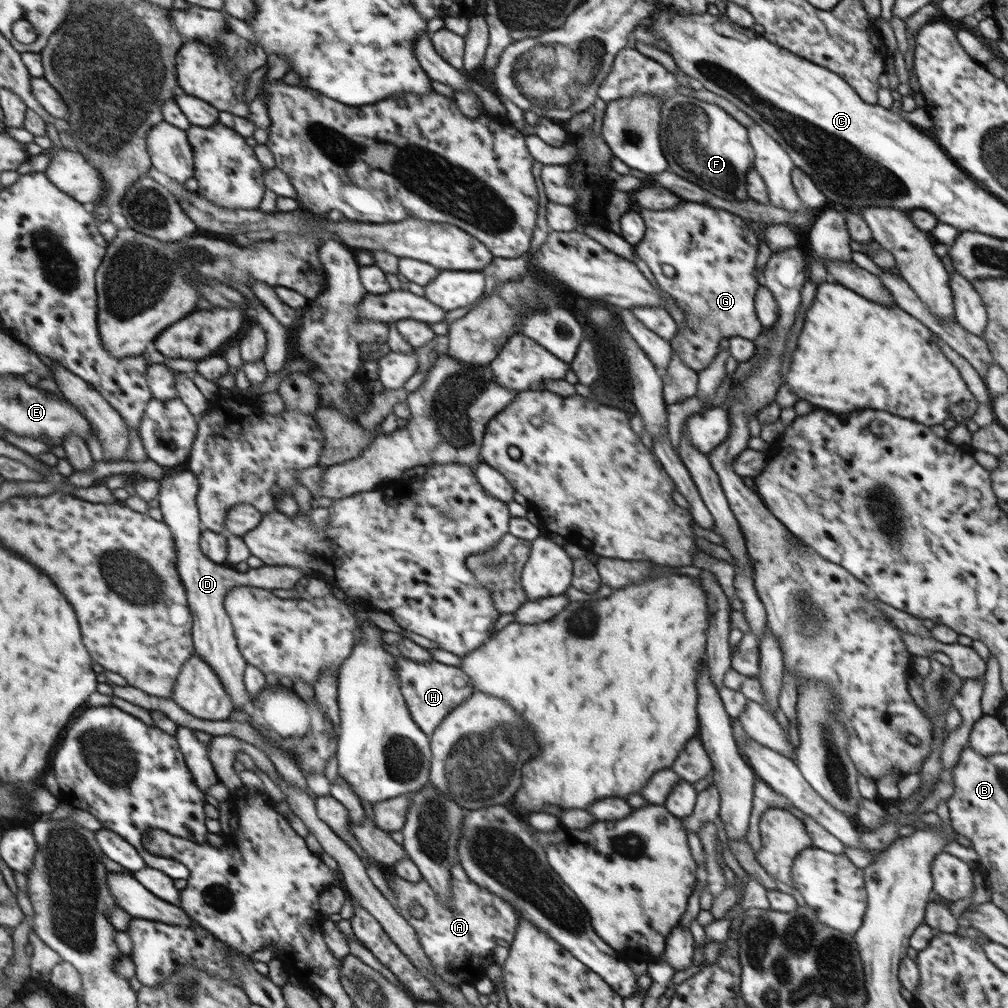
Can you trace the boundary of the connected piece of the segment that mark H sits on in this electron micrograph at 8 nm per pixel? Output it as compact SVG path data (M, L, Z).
M400 656L400 658L395 658L395 669L400 677L400 691L402 691L410 716L428 736L436 730L447 714L450 714L474 692L472 681L462 667L448 666L436 660L414 662Z

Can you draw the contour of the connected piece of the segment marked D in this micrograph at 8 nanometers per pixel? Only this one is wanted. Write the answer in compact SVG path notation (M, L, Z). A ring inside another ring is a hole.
M183 470L162 476L158 481L161 482L158 496L159 508L163 514L163 521L172 529L172 534L175 536L179 574L187 588L187 602L191 610L196 653L219 674L228 694L234 699L235 710L249 710L252 698L247 692L245 681L248 664L239 648L235 629L226 610L226 596L236 587L244 586L270 591L292 589L295 588L296 583L305 582L306 575L298 568L267 565L242 573L234 567L212 561L203 553L201 546L203 528L198 507L199 477L189 470Z

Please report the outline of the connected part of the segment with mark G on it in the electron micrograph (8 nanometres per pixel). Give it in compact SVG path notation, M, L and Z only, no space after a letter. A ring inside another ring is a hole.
M684 200L674 209L641 209L640 214L646 230L644 238L634 246L634 250L654 274L659 288L677 300L677 304L686 312L684 326L669 341L671 350L678 353L682 362L698 373L708 368L719 354L718 345L722 339L732 336L756 339L763 332L764 326L755 311L755 296L759 287L755 268L759 242L754 233L754 224L723 209ZM664 266L672 266L674 276L666 276Z

